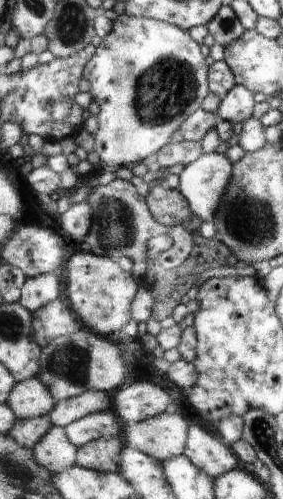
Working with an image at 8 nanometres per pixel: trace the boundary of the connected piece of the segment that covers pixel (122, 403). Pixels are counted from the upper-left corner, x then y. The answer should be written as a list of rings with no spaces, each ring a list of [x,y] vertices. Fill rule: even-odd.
[[[136,380],[114,396],[115,410],[126,425],[140,423],[166,413],[174,399],[160,385]]]

